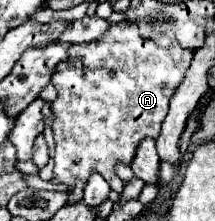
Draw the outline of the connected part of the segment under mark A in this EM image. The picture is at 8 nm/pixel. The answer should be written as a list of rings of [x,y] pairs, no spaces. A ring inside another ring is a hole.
[[[120,21],[108,29],[108,33],[96,41],[72,45],[68,59],[56,65],[52,83],[58,97],[52,103],[52,131],[54,131],[54,179],[64,183],[68,189],[76,185],[76,179],[88,181],[90,173],[100,173],[106,181],[116,175],[116,165],[132,165],[134,153],[144,139],[158,139],[162,121],[168,113],[168,101],[174,89],[182,83],[186,69],[190,67],[194,51],[182,49],[180,45],[158,47],[150,39],[142,39],[138,23]]]

